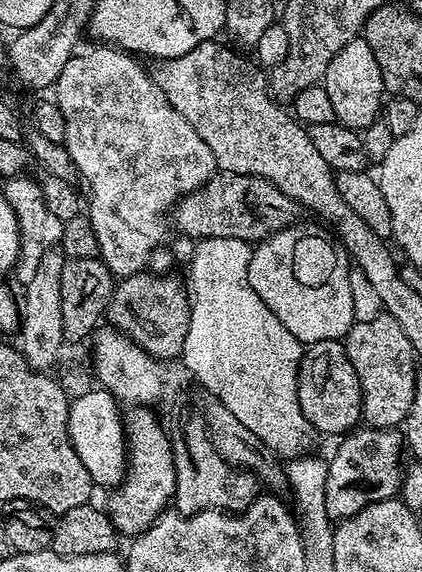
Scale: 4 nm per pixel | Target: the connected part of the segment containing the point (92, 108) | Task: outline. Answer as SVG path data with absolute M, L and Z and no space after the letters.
M110 45L95 46L99 47L93 48L92 51L80 50L71 56L69 65L65 65L65 69L61 69L61 77L57 77L53 88L53 98L55 104L61 109L61 117L65 117L63 143L67 148L69 157L73 157L73 165L81 179L84 179L91 186L88 191L85 191L86 198L87 195L91 198L88 203L86 200L85 214L93 225L93 233L97 233L98 258L102 259L105 266L111 270L112 276L136 275L146 268L151 251L164 246L168 242L166 240L167 223L163 220L163 214L166 211L168 214L188 191L195 191L204 183L210 181L211 176L216 174L217 168L213 153L209 153L209 145L205 145L205 141L201 141L201 137L197 137L193 125L189 125L189 121L185 121L185 117L181 117L181 113L177 113L177 109L173 109L173 105L169 105L169 97L165 97L165 93L161 93L161 89L153 82L148 68L146 66L143 68L139 64L142 62L136 56L126 51L120 51L118 47Z

